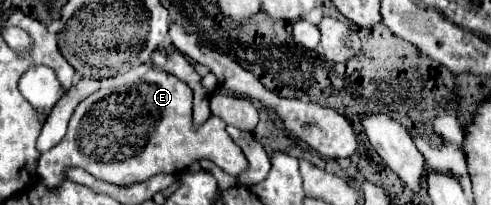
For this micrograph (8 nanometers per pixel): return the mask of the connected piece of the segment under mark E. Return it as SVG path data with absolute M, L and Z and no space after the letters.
M148 70L134 84L100 88L82 100L70 118L66 136L42 154L38 174L46 186L56 186L64 180L66 168L80 166L104 182L132 186L160 172L180 174L190 162L208 158L224 172L238 176L248 170L248 160L224 128L224 120L216 116L194 128L192 88L164 70Z

